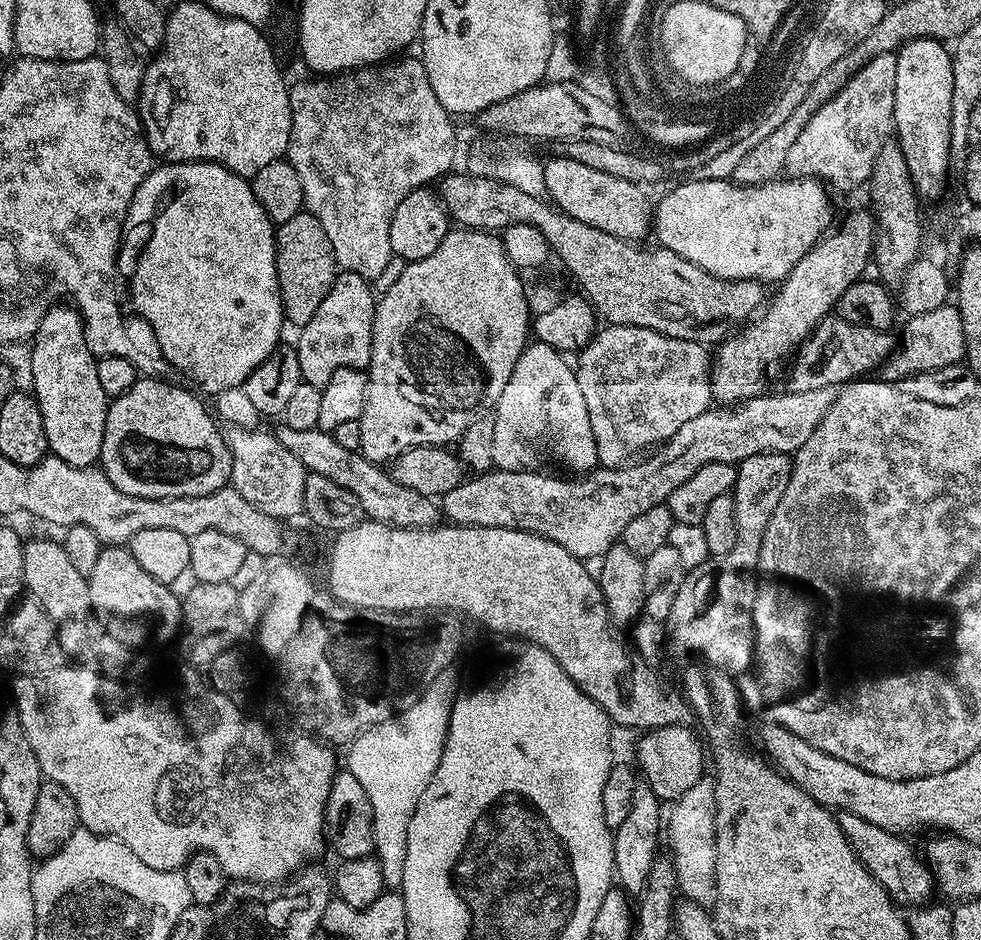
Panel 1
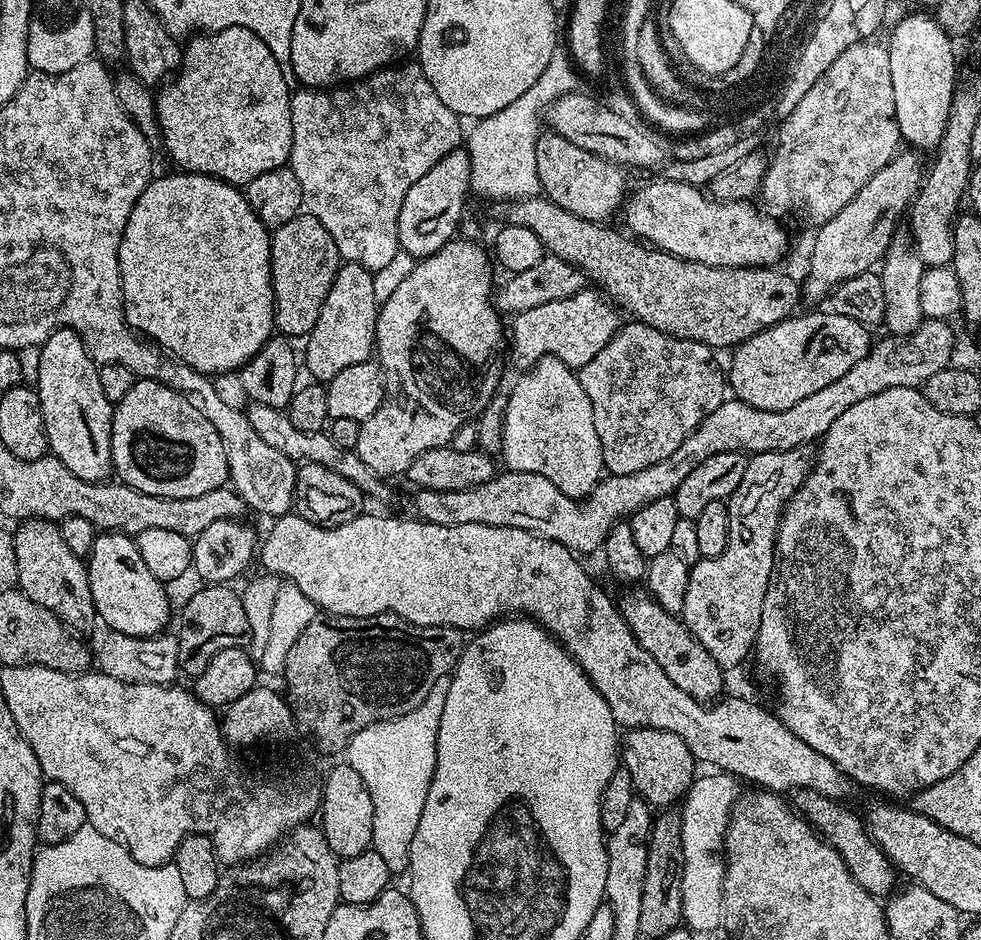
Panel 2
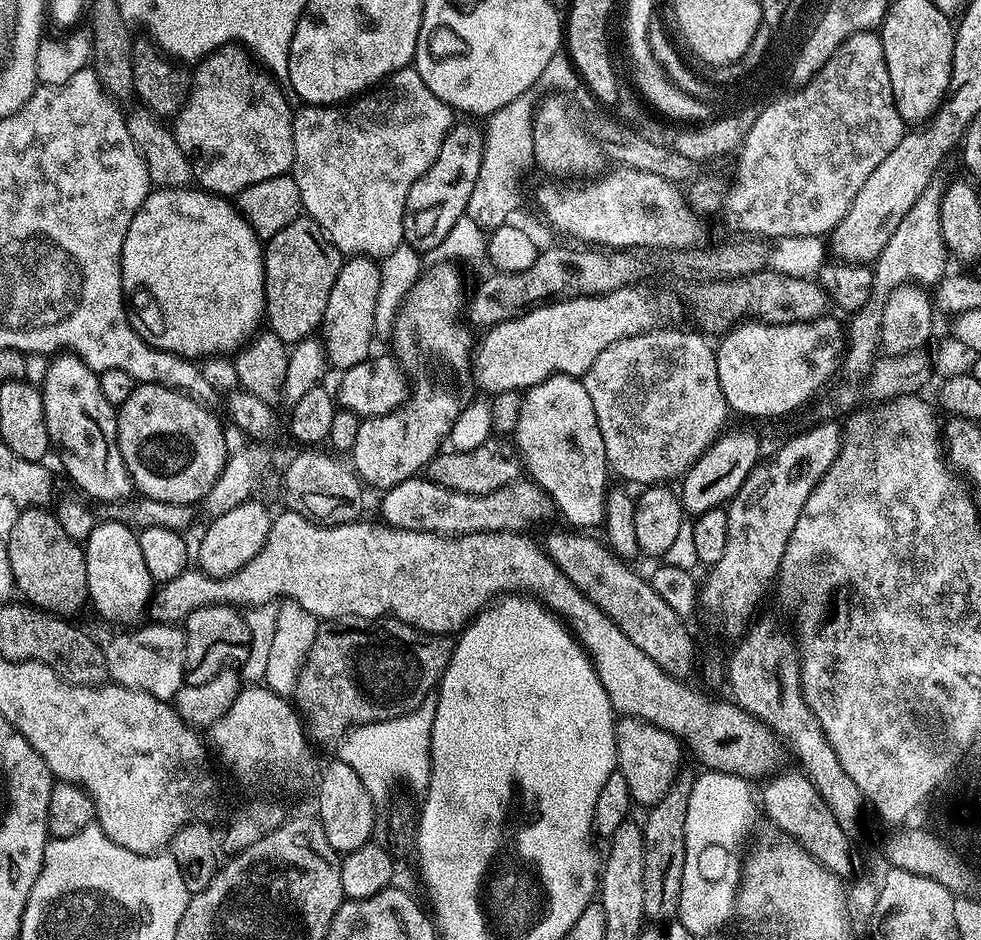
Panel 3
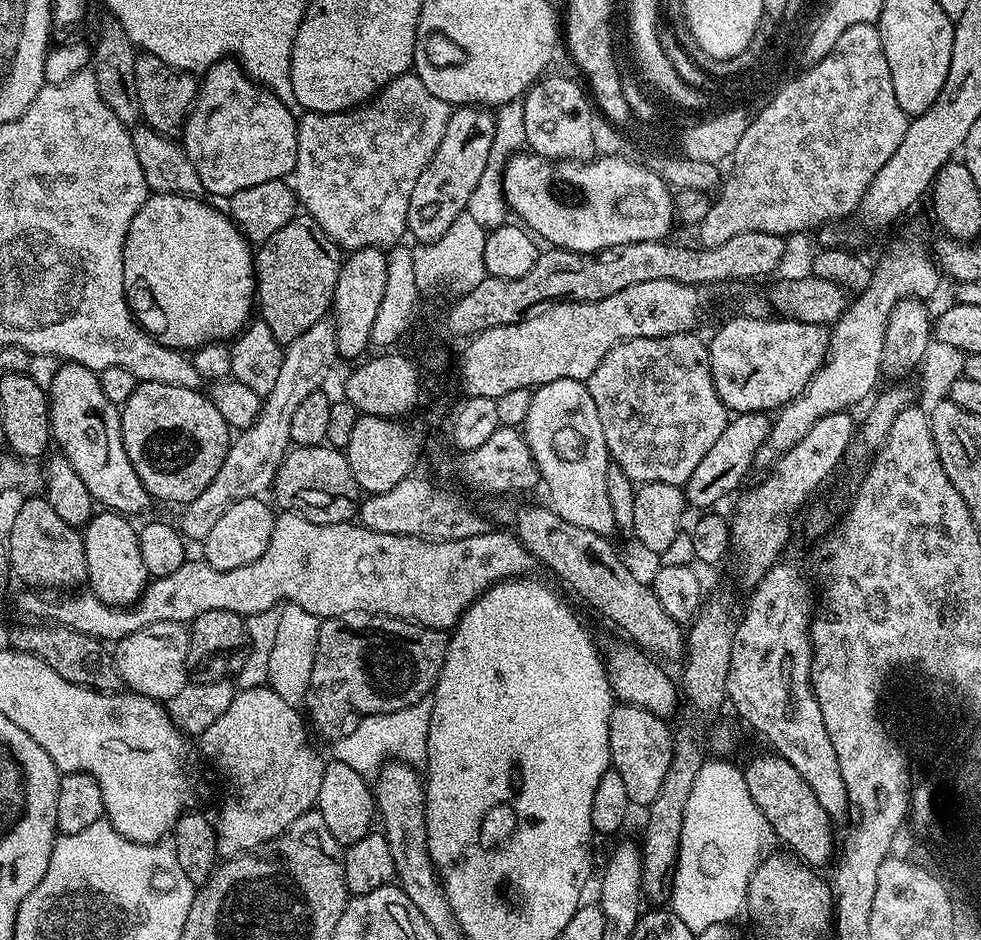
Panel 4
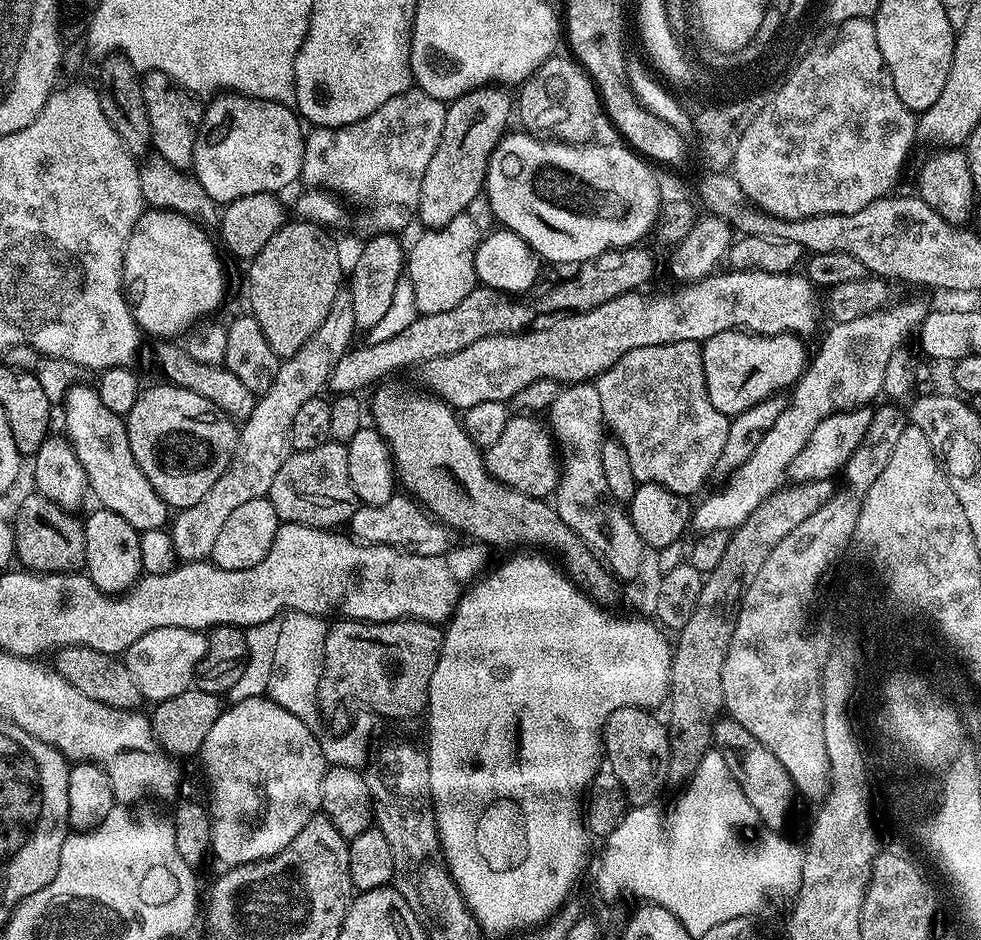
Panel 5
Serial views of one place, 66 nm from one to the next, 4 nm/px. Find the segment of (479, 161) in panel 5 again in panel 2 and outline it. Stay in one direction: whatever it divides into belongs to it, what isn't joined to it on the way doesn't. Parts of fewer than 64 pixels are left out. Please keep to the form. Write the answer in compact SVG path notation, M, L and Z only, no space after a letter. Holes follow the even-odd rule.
M467 147L455 148L442 162L430 166L402 198L402 210L398 210L398 242L406 254L423 258L434 254L457 235L465 215L464 203L470 199L470 157Z

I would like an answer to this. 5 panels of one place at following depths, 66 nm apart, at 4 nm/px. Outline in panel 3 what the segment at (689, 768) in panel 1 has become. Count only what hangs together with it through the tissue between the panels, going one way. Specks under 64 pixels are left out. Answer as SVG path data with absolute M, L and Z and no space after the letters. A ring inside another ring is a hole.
M625 716L616 721L616 767L630 786L633 805L651 806L666 797L674 786L676 777L682 772L680 767L682 745L675 736L645 720L635 720Z

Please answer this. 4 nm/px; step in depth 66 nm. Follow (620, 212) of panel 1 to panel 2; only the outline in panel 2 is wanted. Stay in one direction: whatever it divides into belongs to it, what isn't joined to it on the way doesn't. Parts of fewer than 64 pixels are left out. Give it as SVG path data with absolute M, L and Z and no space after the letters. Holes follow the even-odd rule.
M551 130L539 133L534 162L537 163L541 193L550 202L562 206L562 210L570 210L570 214L578 214L578 218L586 218L595 224L611 221L608 219L615 212L617 215L626 196L626 191L624 192L626 172L623 167L602 159L590 150L582 150L582 146L566 142L566 138Z

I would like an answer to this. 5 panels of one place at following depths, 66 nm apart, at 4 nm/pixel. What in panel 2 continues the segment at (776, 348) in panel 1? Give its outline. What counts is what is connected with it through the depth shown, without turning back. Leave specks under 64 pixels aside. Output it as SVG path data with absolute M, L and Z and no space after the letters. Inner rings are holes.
M916 150L897 151L892 160L886 162L886 166L882 166L882 170L878 170L878 174L874 174L874 178L870 178L870 182L866 182L866 186L862 186L862 190L858 190L858 194L854 194L854 198L850 198L850 202L846 202L842 210L838 210L838 214L834 214L834 218L815 229L816 241L813 242L812 253L808 256L808 277L802 280L802 296L805 301L820 300L823 296L825 299L842 282L863 272L871 272L881 263L892 236L901 225L902 217L909 211L912 199L920 191L926 175L925 165L920 165L920 156L921 153Z

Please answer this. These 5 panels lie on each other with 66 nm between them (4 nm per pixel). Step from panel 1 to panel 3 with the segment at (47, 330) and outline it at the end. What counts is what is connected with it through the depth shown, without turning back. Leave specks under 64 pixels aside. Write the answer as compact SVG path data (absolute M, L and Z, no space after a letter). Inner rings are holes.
M64 350L48 360L42 391L48 436L57 449L60 447L60 464L68 471L69 478L86 495L93 496L96 500L120 502L131 497L134 492L132 479L122 462L122 454L118 450L118 442L116 441L117 409L110 402L106 402L105 396L102 395L98 373L90 366L86 366L86 362L79 356Z

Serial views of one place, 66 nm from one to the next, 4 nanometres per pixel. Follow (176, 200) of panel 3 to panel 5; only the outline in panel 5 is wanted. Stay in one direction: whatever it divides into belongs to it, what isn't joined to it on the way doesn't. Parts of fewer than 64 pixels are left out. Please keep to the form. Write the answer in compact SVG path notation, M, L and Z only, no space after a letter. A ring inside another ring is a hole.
M152 208L146 210L140 216L140 221L134 226L130 234L128 244L124 248L124 295L128 298L128 303L134 309L137 324L140 325L141 333L152 336L164 336L160 338L180 338L187 333L197 322L203 321L220 303L224 300L224 264L220 261L220 256L216 253L217 241L207 236L205 229L191 216L184 216L181 212L168 212L165 208Z

